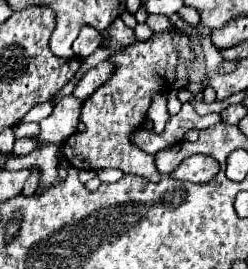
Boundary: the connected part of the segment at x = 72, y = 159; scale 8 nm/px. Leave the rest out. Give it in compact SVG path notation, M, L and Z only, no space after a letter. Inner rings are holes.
M117 17L109 29L105 29L109 35L107 47L111 47L115 53L109 57L113 63L117 63L117 71L113 77L101 85L85 103L81 109L79 121L85 125L85 131L77 131L63 143L63 155L67 157L67 163L77 169L121 169L123 173L145 177L153 183L159 181L159 171L155 167L155 157L141 151L129 141L129 133L141 127L141 123L147 117L147 109L151 105L151 95L157 91L169 91L175 81L175 67L181 61L189 63L193 61L193 51L189 45L189 39L175 33L155 33L149 41L139 43L133 37L133 29L125 27L123 21Z

